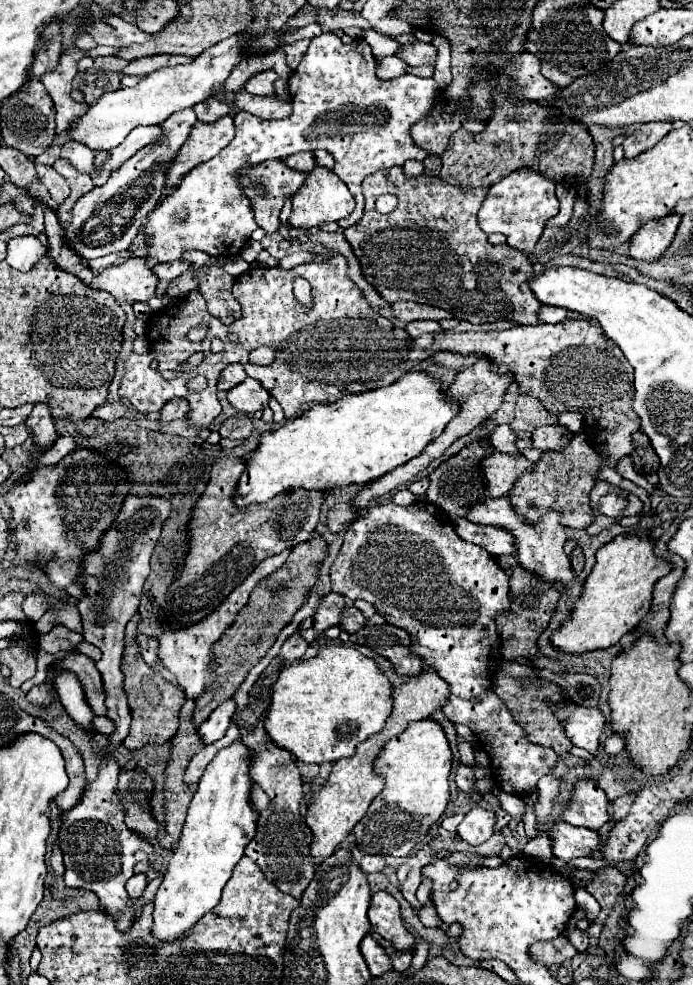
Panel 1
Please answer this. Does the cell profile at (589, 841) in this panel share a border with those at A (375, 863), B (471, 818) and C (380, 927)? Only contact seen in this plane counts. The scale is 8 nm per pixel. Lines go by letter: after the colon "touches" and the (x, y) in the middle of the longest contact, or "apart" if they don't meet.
A: apart
B: apart
C: apart

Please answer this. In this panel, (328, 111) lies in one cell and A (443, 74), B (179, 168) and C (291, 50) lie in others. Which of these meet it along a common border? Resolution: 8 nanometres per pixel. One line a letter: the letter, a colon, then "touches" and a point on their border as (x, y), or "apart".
A: touches (436, 82)
B: touches (214, 154)
C: touches (302, 56)

